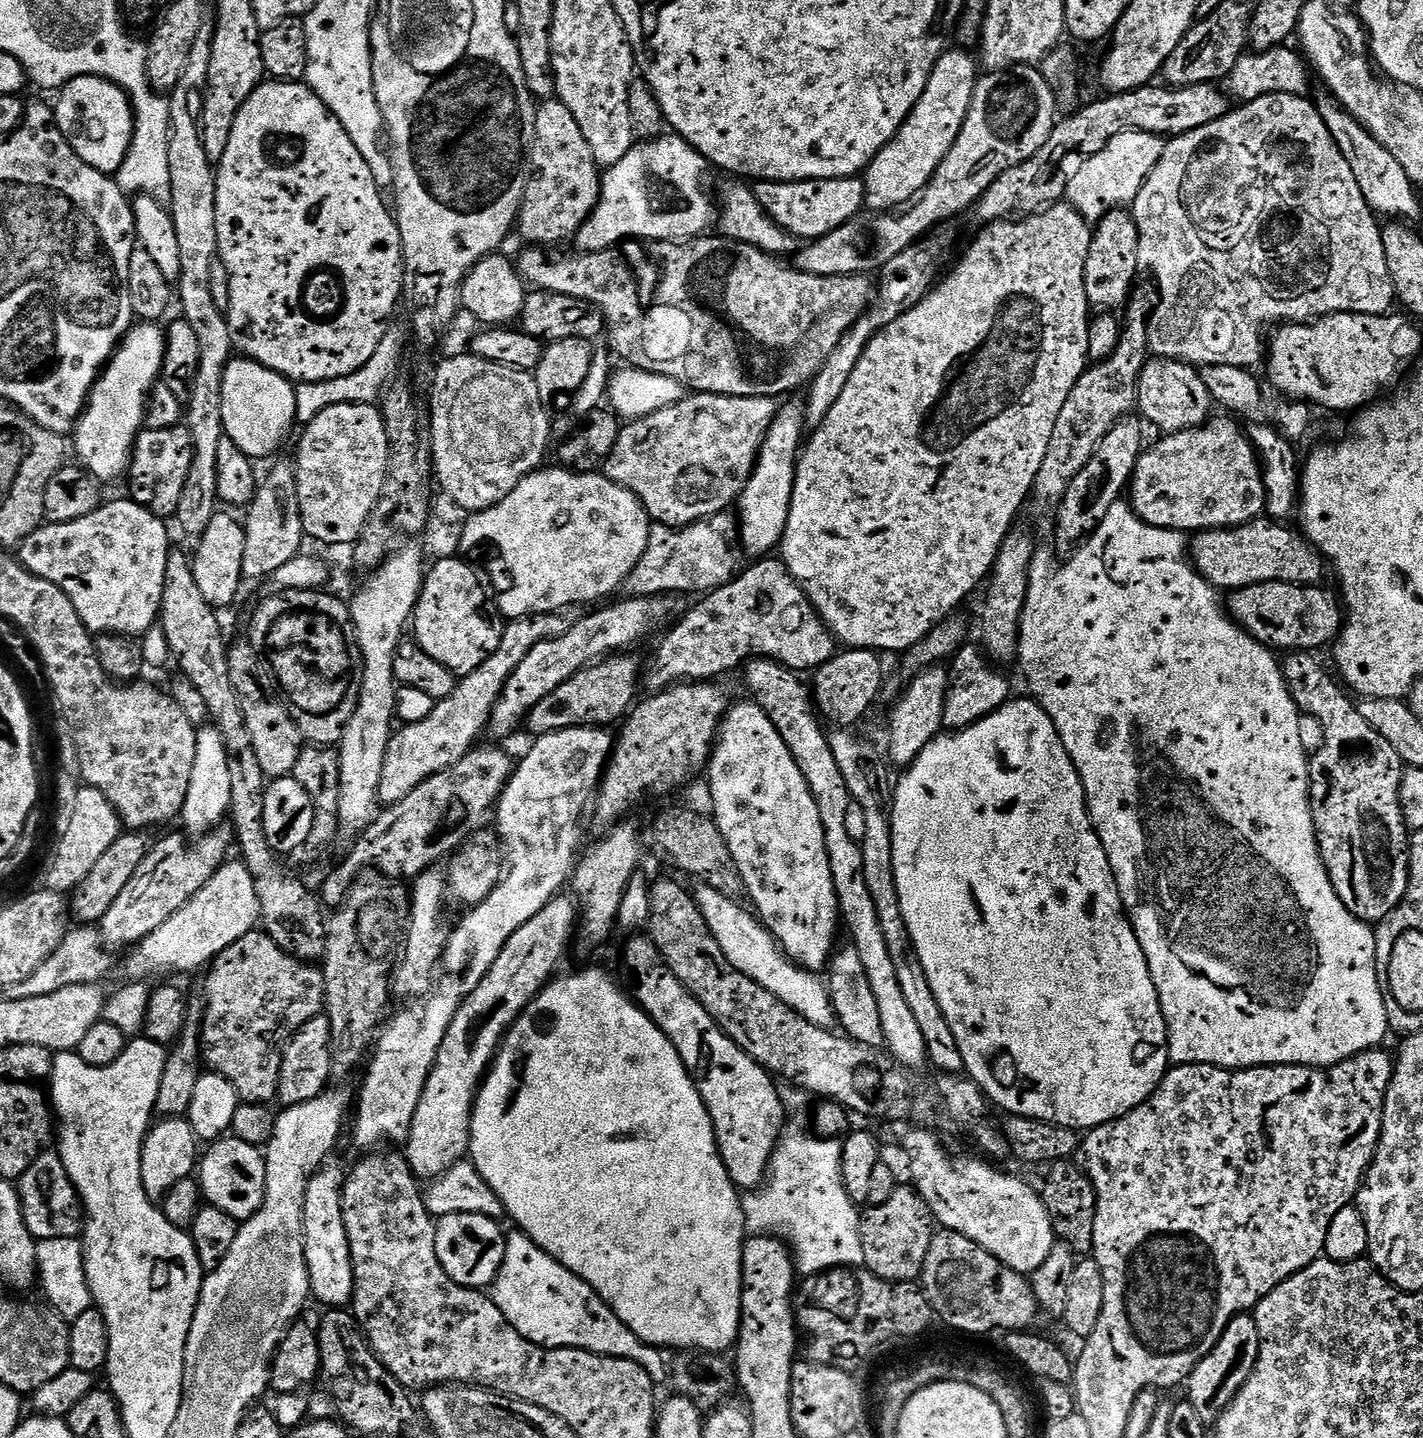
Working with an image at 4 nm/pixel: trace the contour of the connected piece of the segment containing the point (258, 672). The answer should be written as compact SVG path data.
M244 638L228 649L228 665L230 666L230 682L234 682L234 690L238 694L238 702L242 702L242 714L246 718L246 730L250 730L250 739L254 741L254 754L261 764L265 777L279 778L292 776L296 771L296 763L306 741L294 718L290 718L288 706L284 703L270 673L268 664L262 662L258 650L254 650L251 639Z

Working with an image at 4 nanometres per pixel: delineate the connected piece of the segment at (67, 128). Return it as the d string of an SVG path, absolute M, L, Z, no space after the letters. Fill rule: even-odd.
M76 76L59 89L60 101L55 101L54 111L56 125L62 130L62 134L70 142L70 146L94 170L114 174L122 166L126 154L132 145L132 136L136 133L136 117L132 101L128 99L127 92L119 88L113 80L106 80L102 76Z

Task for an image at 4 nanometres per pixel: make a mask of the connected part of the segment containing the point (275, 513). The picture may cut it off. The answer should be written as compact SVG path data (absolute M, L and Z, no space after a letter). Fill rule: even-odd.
M288 460L278 461L257 487L254 500L246 508L248 520L243 521L245 556L242 558L244 576L250 581L263 576L272 578L280 566L300 555L306 543L304 523L297 502L297 467Z

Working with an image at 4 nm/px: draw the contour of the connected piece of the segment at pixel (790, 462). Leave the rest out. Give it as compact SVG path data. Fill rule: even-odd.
M799 403L788 404L785 408L783 405L772 420L770 430L760 447L752 476L746 482L738 501L740 540L752 552L771 553L784 538L796 481L796 462L805 436L803 407Z

